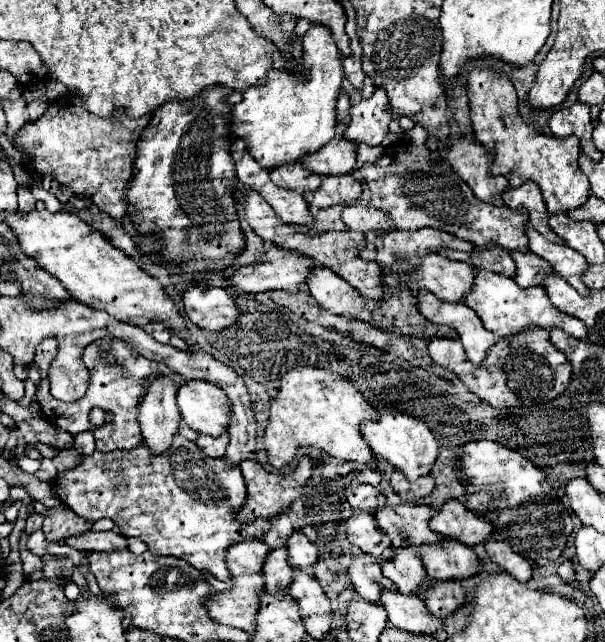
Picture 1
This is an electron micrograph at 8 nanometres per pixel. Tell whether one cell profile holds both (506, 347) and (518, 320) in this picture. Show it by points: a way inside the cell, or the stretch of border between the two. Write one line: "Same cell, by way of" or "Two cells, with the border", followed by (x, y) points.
Two cells, with the border (500, 339), (504, 338), (505, 336), (517, 335), (518, 333), (525, 331), (527, 328), (541, 327), (549, 329)

